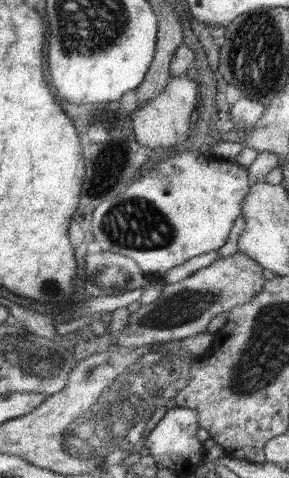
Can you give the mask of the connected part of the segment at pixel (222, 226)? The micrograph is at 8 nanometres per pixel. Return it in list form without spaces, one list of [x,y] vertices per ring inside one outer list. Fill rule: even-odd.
[[[187,151],[187,153],[179,153],[175,157],[167,157],[163,163],[155,163],[153,167],[149,168],[149,171],[143,171],[143,175],[138,175],[139,179],[130,185],[122,194],[119,194],[113,199],[105,200],[101,202],[101,205],[97,206],[95,213],[93,213],[93,238],[101,247],[101,252],[110,252],[125,255],[125,257],[131,257],[133,261],[137,261],[137,265],[141,267],[141,271],[149,276],[151,279],[162,278],[164,273],[167,273],[169,269],[177,267],[186,261],[189,261],[192,257],[199,257],[199,255],[205,255],[207,253],[217,252],[222,248],[229,239],[229,233],[233,227],[235,220],[241,215],[243,211],[243,200],[245,196],[249,194],[250,180],[248,179],[248,171],[235,161],[226,160],[219,157],[207,156],[199,151]]]

